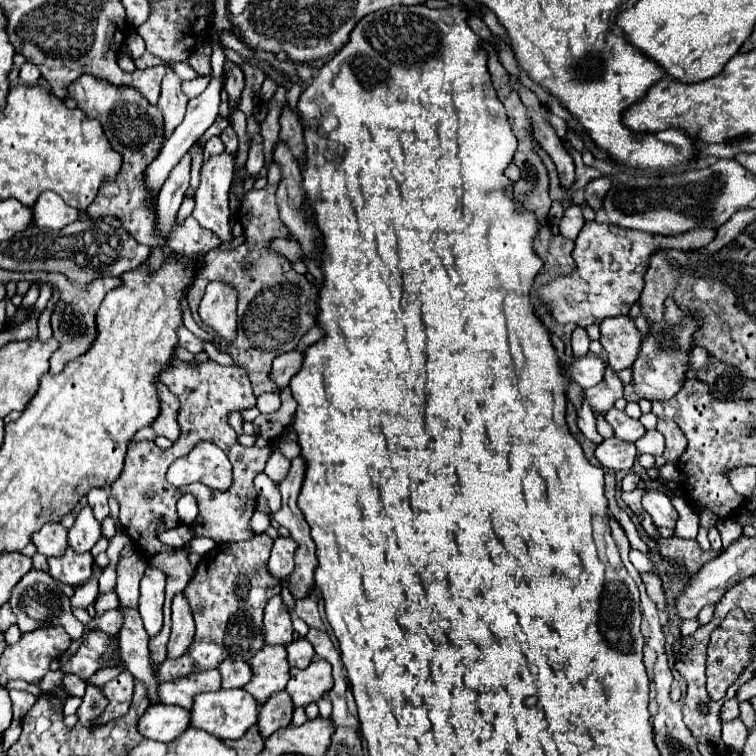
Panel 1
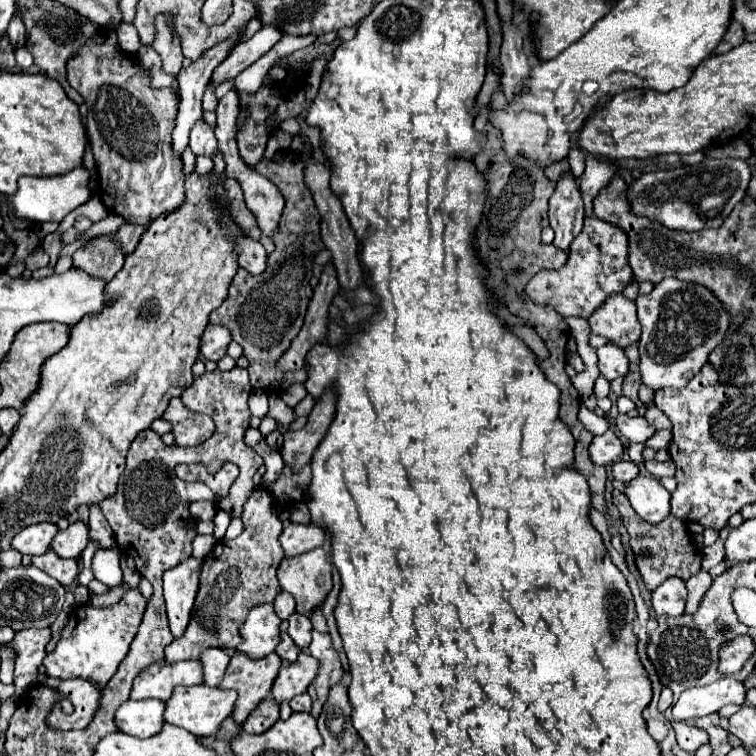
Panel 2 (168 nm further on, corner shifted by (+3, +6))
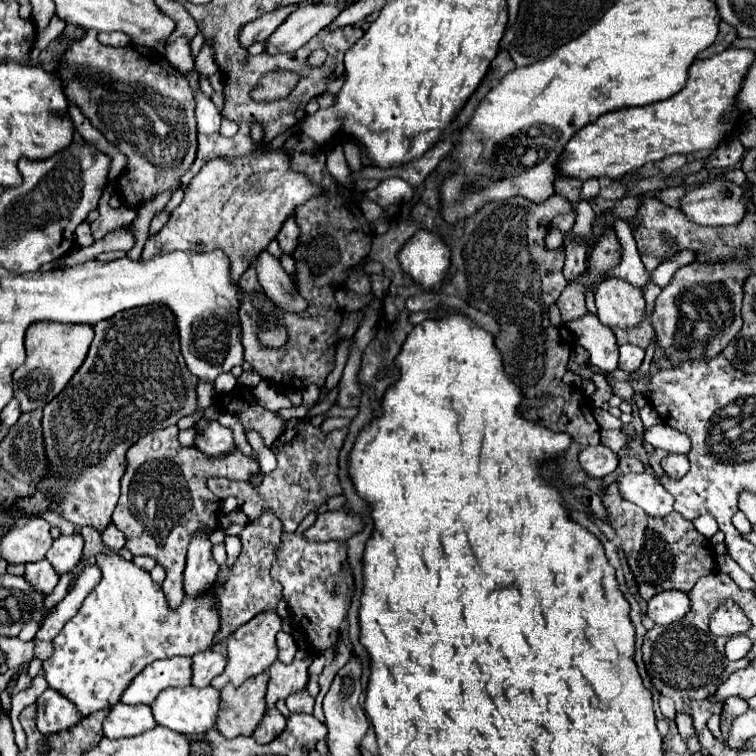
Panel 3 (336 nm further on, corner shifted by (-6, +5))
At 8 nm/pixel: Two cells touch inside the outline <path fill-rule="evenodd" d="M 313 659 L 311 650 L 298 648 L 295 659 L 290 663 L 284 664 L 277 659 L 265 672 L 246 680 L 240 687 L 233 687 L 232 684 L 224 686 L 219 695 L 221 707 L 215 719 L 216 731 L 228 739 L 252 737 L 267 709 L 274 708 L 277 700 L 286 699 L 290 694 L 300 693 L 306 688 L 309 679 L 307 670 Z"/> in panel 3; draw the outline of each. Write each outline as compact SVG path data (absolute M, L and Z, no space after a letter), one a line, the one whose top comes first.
M297 649L295 659L288 664L275 660L266 670L269 676L267 693L265 695L266 708L274 708L277 700L283 700L293 693L300 693L308 684L308 667L314 659L311 650Z
M262 672L240 687L232 684L220 690L221 707L215 719L215 729L225 738L252 737L267 711L265 695L268 673Z

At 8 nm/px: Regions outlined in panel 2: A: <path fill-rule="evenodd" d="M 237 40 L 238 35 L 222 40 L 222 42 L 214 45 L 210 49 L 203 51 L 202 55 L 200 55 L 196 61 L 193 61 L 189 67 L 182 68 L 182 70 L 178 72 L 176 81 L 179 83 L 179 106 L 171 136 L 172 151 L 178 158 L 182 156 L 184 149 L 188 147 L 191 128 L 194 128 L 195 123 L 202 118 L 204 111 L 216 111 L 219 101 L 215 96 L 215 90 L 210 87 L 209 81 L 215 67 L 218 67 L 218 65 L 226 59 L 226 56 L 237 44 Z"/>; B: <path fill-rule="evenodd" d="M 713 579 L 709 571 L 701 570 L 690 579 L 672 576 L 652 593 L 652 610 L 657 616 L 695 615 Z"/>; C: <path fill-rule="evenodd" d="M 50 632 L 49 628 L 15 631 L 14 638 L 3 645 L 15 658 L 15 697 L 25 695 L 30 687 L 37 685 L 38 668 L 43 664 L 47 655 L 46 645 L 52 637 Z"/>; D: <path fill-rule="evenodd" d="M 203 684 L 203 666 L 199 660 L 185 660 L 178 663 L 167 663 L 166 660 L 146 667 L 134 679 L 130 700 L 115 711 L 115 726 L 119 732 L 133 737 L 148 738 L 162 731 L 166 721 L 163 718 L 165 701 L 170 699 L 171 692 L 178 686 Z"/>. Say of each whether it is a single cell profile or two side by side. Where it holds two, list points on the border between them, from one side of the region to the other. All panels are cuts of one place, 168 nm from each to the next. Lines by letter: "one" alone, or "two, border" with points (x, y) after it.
A: two, border (208, 83), (203, 90), (201, 98), (201, 106), (204, 110)
B: two, border (687, 580), (687, 597), (685, 613)
C: one
D: two, border (130, 700), (157, 698), (164, 701)

